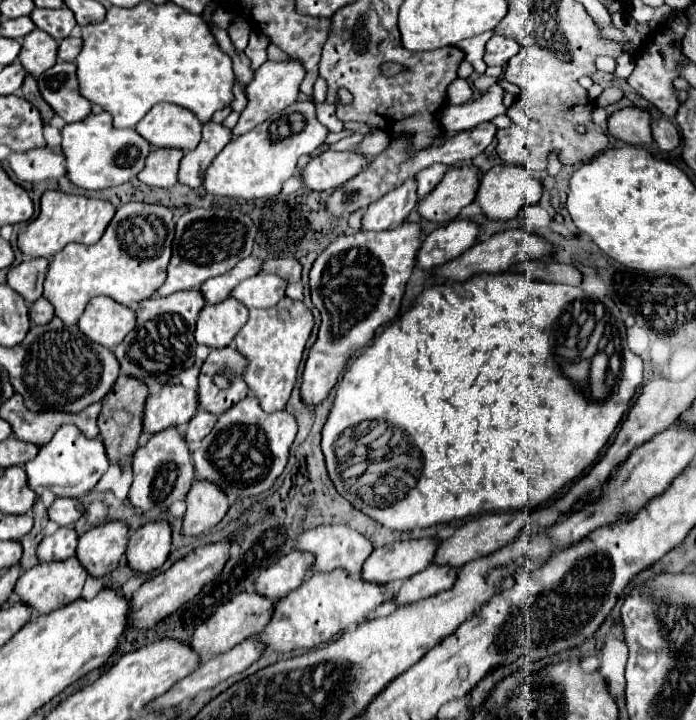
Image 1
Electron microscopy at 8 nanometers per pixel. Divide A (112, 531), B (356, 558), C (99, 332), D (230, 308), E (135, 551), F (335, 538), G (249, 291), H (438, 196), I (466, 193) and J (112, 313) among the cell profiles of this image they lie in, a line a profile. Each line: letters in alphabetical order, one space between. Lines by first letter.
A
B F
C J
D
E
G
H I

